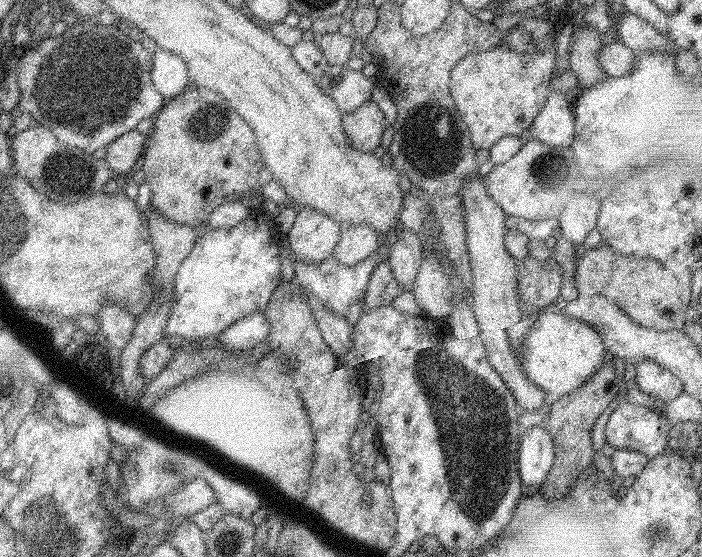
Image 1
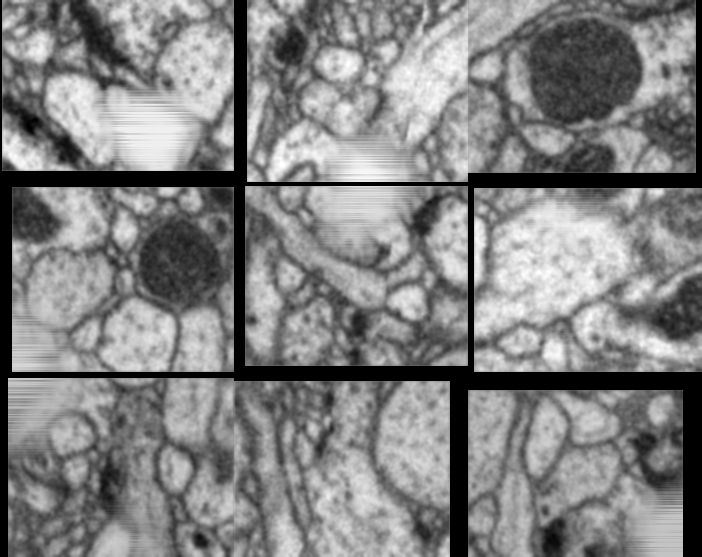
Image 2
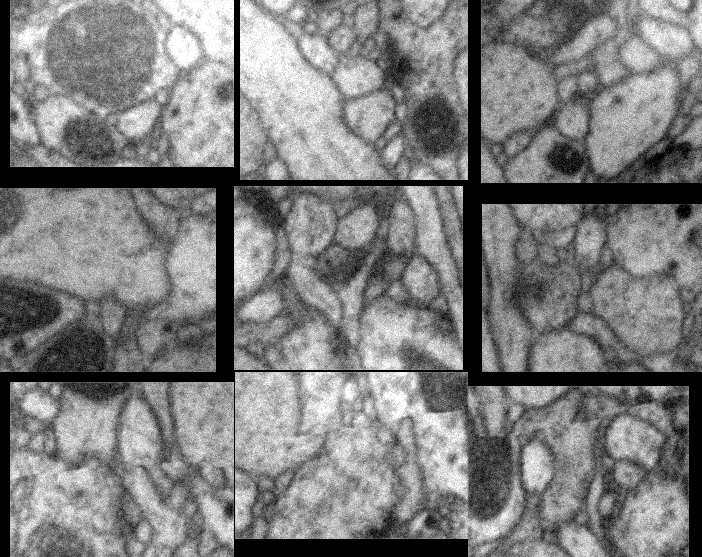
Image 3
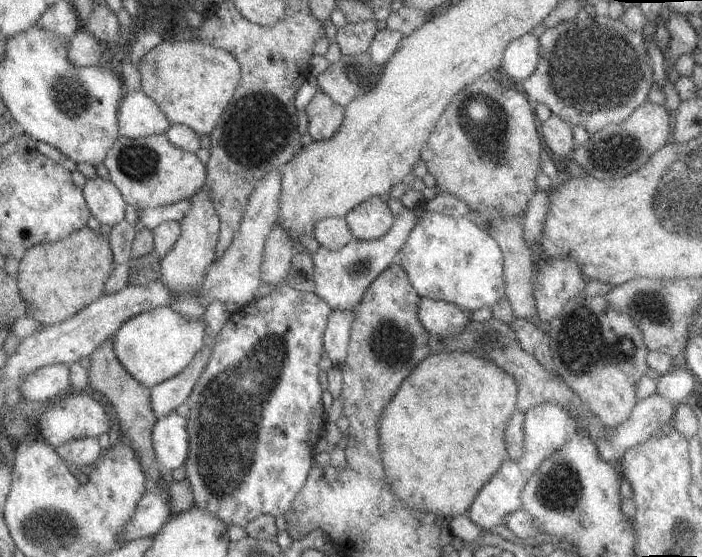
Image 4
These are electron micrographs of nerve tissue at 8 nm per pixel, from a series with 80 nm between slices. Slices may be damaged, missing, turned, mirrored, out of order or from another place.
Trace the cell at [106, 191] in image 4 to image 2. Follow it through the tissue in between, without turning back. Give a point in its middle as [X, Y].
[125, 229]

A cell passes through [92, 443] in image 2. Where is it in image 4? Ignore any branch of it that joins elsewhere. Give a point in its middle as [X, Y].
[78, 416]

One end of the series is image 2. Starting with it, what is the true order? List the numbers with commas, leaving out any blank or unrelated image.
2, 3, 1, 4

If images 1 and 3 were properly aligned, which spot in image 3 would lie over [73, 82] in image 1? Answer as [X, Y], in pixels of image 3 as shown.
[87, 50]

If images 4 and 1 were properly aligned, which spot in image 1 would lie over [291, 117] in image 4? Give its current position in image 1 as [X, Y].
[395, 126]

